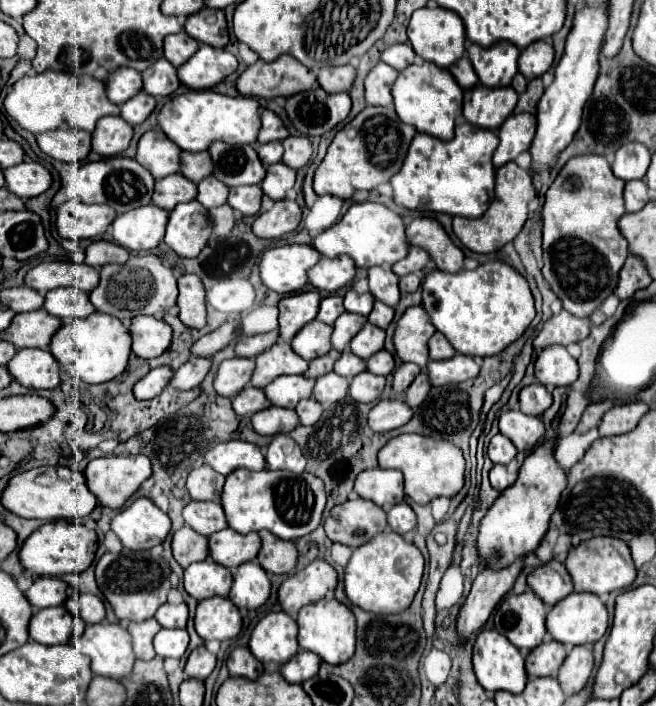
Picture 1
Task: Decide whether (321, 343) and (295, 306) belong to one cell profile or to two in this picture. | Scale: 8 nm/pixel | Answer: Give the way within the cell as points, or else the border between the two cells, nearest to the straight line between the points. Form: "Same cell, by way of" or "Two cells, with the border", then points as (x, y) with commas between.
Two cells, with the border (290, 342), (297, 335), (297, 332), (303, 329), (303, 326), (305, 326), (305, 324), (308, 324), (309, 322), (312, 322), (316, 319)

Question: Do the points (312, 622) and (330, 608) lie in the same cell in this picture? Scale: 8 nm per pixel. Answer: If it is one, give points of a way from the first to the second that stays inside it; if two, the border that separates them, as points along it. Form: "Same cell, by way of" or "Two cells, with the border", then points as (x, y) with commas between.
Same cell, by way of (321, 618)

